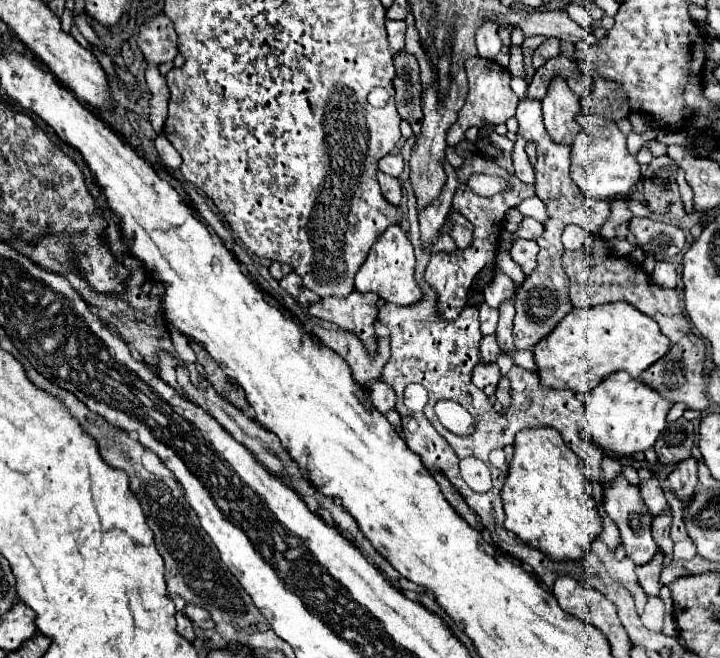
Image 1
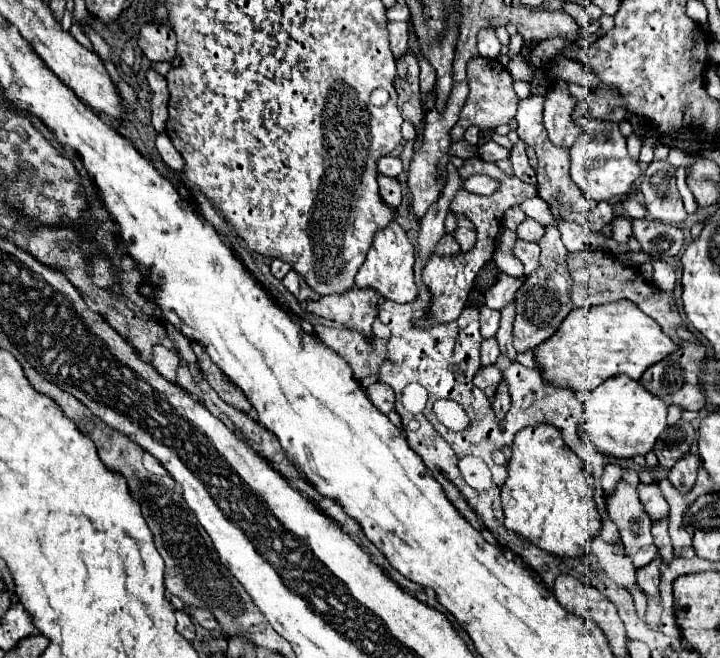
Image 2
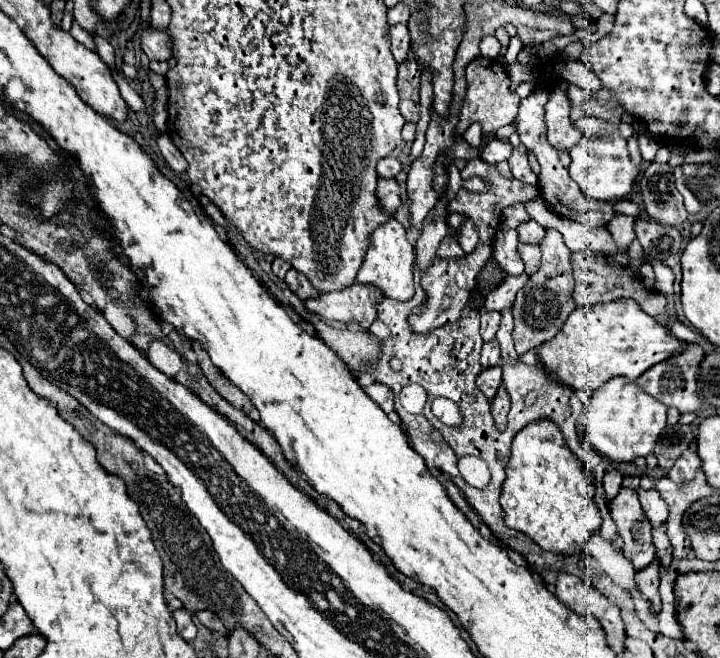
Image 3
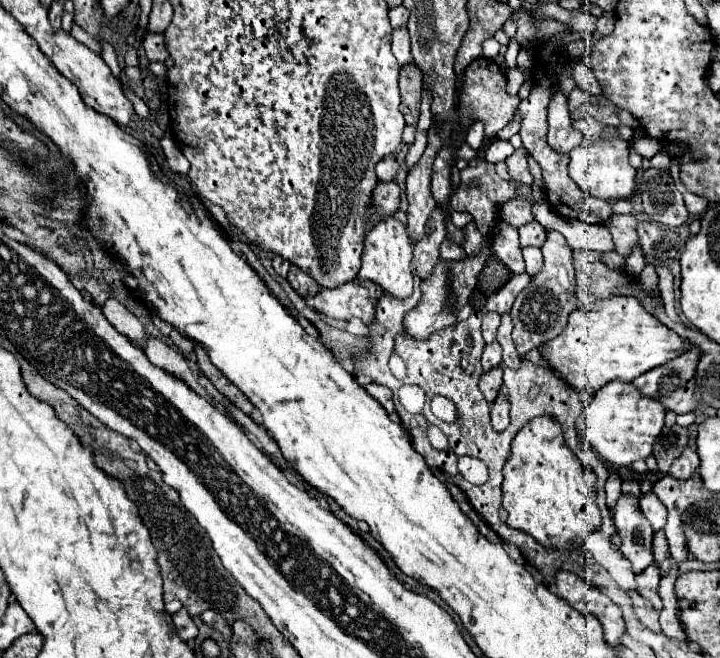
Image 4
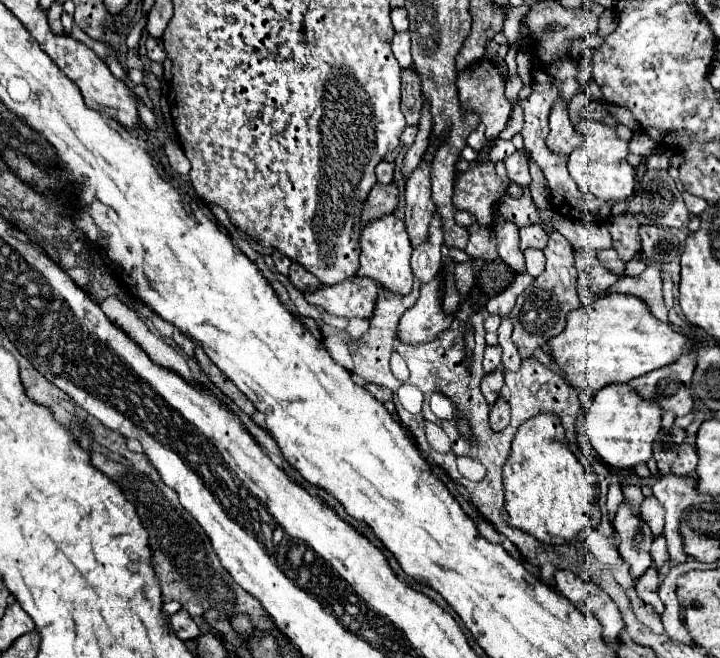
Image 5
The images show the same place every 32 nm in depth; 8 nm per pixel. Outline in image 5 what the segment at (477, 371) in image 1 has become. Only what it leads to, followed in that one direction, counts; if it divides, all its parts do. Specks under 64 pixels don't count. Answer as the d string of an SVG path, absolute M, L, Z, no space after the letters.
M502 368L490 372L490 374L486 374L486 376L482 378L482 382L480 382L480 390L482 390L482 394L484 394L484 398L486 398L488 404L494 404L494 402L496 402L496 398L500 396L500 388L502 388L502 384L504 384Z

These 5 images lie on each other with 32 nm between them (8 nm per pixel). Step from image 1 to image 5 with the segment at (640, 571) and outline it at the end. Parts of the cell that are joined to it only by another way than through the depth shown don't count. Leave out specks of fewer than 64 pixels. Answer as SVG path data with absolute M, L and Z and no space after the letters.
M648 568L648 572L644 572L644 576L638 576L636 580L636 592L638 596L650 604L658 614L664 610L662 606L662 600L658 598L658 584L660 584L660 576L656 572L656 568Z

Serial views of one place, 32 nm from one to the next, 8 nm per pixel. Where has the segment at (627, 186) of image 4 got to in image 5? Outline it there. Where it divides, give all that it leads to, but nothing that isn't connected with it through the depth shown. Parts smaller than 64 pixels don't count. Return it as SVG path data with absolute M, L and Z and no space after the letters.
M580 120L578 130L582 134L582 144L568 156L568 172L576 180L576 184L586 192L602 200L618 202L626 200L634 192L634 176L636 170L628 164L628 142L616 136L614 126L606 126L596 120Z

